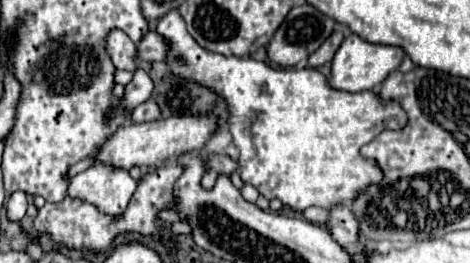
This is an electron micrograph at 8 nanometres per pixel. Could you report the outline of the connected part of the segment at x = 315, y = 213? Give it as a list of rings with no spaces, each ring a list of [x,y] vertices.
[[[308,207],[308,209],[296,211],[296,213],[300,213],[304,219],[308,219],[308,221],[312,221],[312,223],[324,225],[324,223],[328,221],[328,211],[322,209],[322,207]]]

